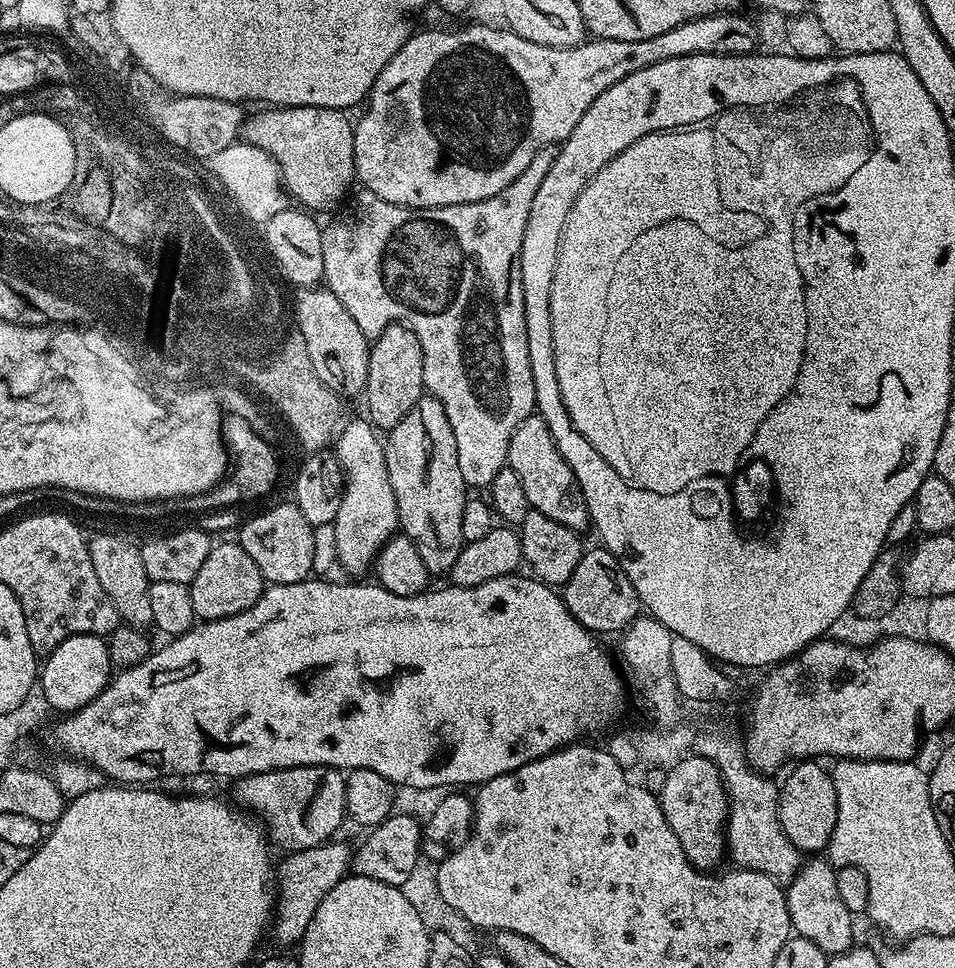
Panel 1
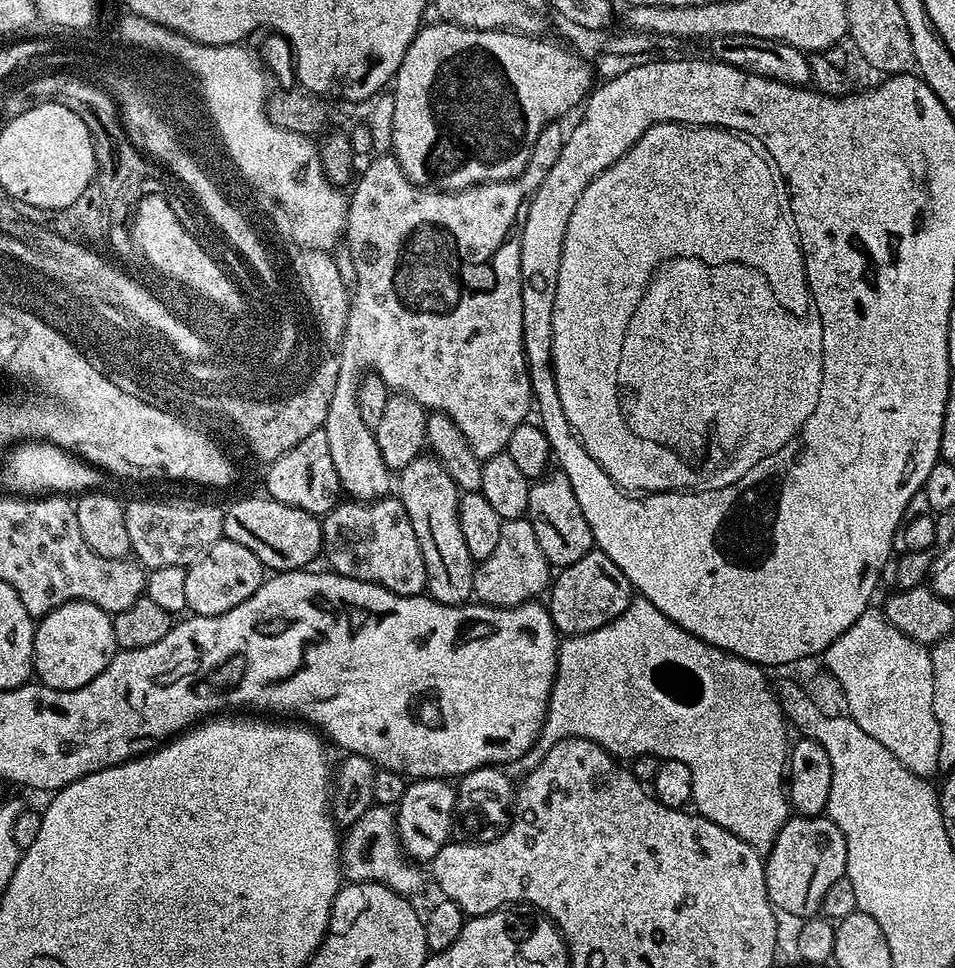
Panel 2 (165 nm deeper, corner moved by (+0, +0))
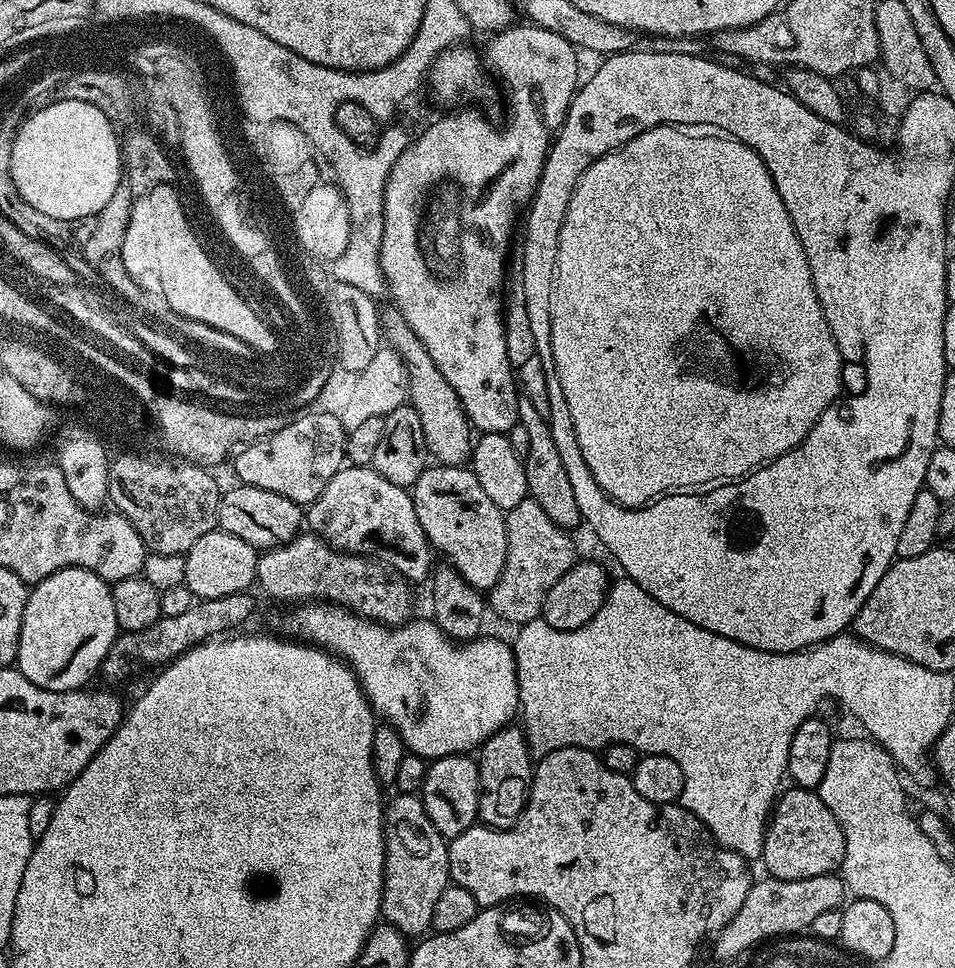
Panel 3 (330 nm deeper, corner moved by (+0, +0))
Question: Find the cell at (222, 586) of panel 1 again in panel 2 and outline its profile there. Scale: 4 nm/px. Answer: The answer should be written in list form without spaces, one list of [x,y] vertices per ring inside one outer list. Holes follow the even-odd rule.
[[[221,538],[198,563],[186,571],[186,602],[197,616],[217,616],[256,593],[265,579],[266,569],[246,546]]]

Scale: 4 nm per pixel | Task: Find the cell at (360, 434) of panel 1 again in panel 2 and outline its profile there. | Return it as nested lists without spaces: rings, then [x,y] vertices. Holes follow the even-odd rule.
[[[352,392],[331,397],[322,430],[328,439],[330,458],[334,458],[334,470],[340,479],[341,489],[360,502],[383,497],[387,493],[384,491],[388,488],[390,469],[380,453],[373,429],[368,428],[357,412],[357,401]]]

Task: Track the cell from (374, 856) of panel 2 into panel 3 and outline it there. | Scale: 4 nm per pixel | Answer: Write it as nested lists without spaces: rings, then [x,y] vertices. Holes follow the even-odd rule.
[[[396,794],[384,810],[384,893],[382,916],[406,938],[420,938],[432,927],[434,906],[450,883],[448,840],[426,814],[423,799],[416,794]]]

